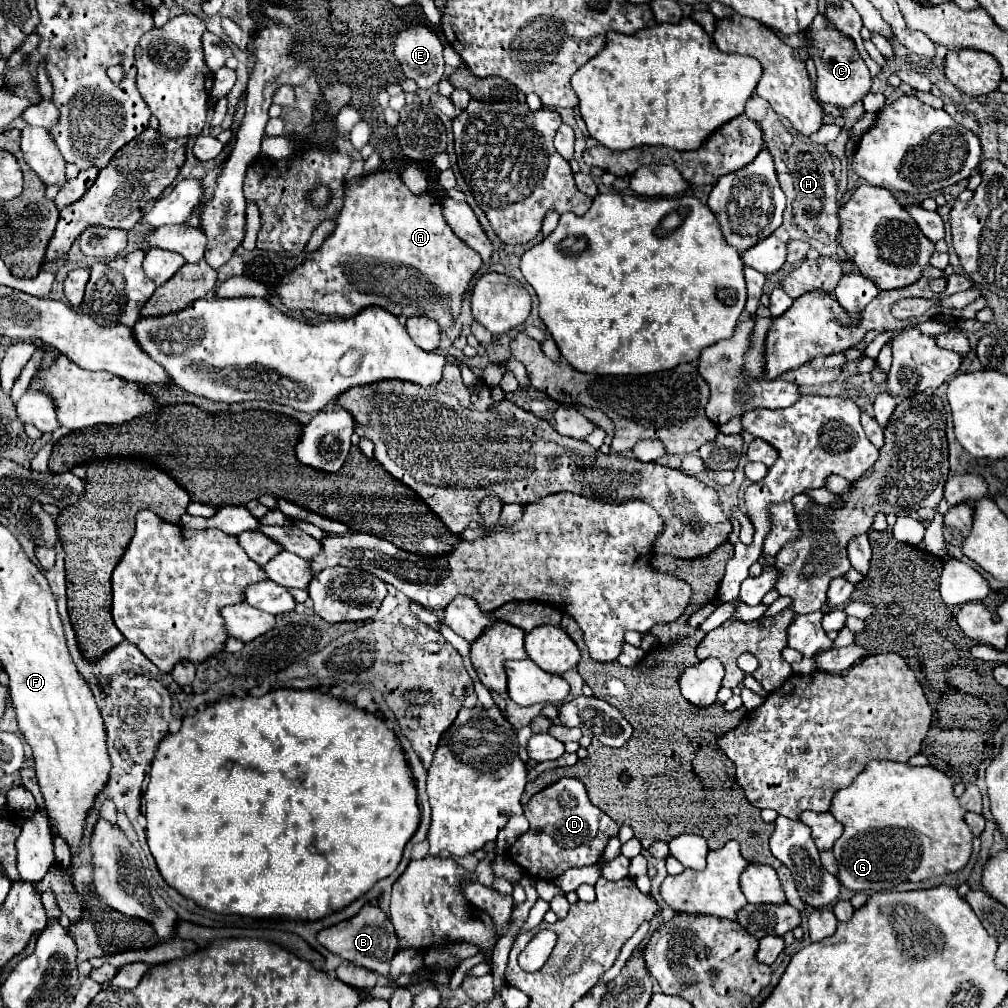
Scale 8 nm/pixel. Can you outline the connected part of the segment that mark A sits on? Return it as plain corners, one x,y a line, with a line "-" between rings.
380,169
376,173
348,181
336,229
320,245
318,251
306,255
306,261
302,265
294,267
290,273
274,283
262,283
248,277
230,277
214,291
214,297
258,297
264,301
276,297
290,311
310,309
316,313
334,313
340,317
352,317
364,307
378,305
392,315
430,317
442,329
448,329
458,319
462,293
466,291
472,275
480,269
480,265
482,257
478,257
478,253
466,243
462,243
456,233
446,225
440,201
436,197
432,197
430,193
416,197
406,189
398,173

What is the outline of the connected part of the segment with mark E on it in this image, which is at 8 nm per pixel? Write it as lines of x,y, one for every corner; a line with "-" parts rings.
424,25
404,27
394,37
394,57
406,77
414,79
420,89
428,89
442,79
444,59
442,43

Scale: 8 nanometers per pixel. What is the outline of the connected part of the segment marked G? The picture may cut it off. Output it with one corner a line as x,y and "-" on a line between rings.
870,761
848,787
834,793
834,801
830,805
830,813
844,825
842,837
832,847
838,861
840,883
854,893
880,893
892,891
896,885
906,881
918,883
962,869
972,853
972,833
964,821
966,811
958,805
952,787
952,779
932,765
910,767
908,763
896,761

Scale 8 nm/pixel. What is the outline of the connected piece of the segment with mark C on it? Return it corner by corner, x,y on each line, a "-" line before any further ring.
818,15
812,21
806,35
814,43
814,47
808,49
808,55
814,59
816,71
818,71
818,77
816,77
818,99
822,103
830,103
830,105
836,105
836,107
850,107
850,105
858,103
870,91
872,77
870,77
870,71
864,63
864,59
854,49
852,41
846,35
842,35
840,31
826,29
826,19
822,15

